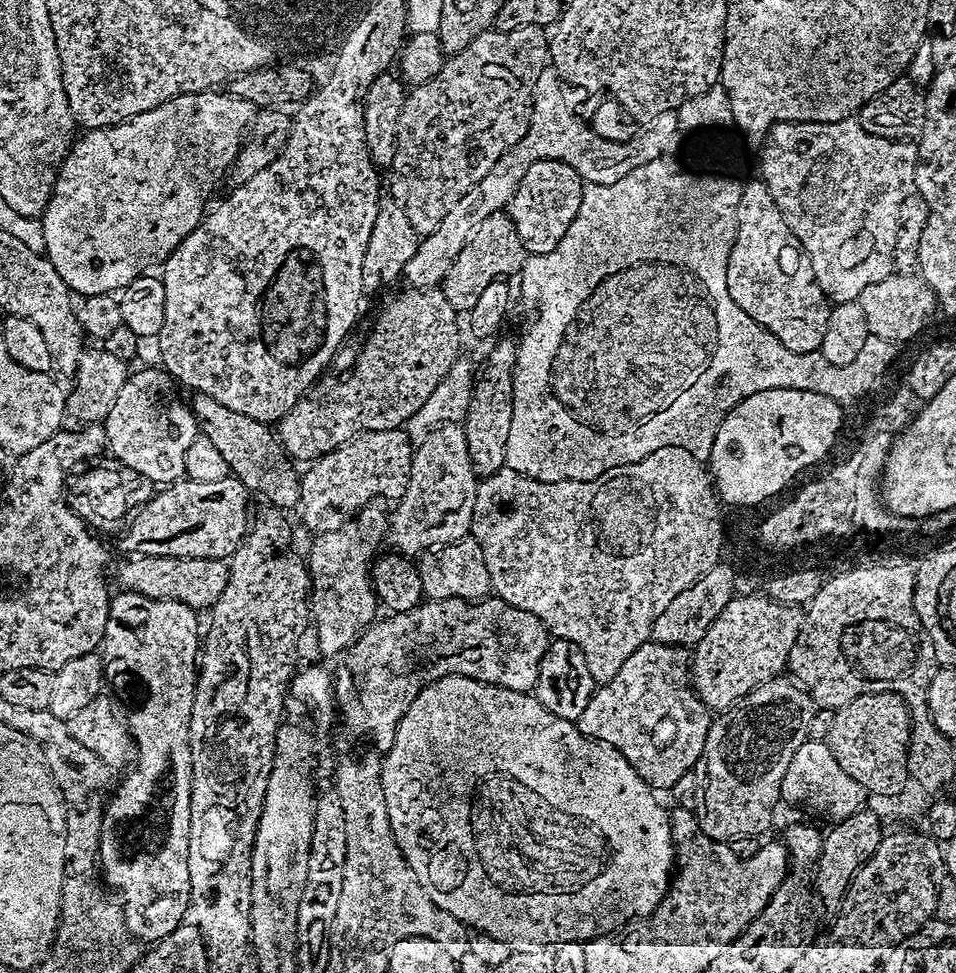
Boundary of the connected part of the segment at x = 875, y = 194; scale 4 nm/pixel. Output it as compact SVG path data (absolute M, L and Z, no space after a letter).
M859 119L815 124L809 120L779 120L764 135L760 148L759 179L766 182L782 222L790 226L801 252L814 270L816 285L833 305L859 301L866 286L893 275L894 226L898 206L916 182L916 144L911 139L878 138L862 130Z

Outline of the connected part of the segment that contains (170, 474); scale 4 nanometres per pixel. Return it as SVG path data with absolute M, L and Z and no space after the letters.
M144 368L129 375L102 423L107 451L130 466L130 470L138 470L145 481L157 480L157 485L164 486L177 479L183 469L184 451L197 427L189 405L172 393L172 377L156 368Z

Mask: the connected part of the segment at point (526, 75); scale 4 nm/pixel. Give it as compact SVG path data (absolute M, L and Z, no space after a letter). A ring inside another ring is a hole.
M522 26L518 30L506 30L505 32L497 32L495 30L483 32L474 37L461 52L451 53L445 59L441 69L429 81L424 84L415 85L405 95L402 114L398 118L394 162L387 173L387 176L389 175L388 180L386 176L386 188L387 191L388 188L392 191L389 192L391 199L395 200L398 206L402 206L402 210L406 210L406 218L410 218L410 226L414 226L417 236L423 238L430 235L440 225L442 218L446 218L446 214L450 214L450 206L454 206L454 202L458 202L458 198L462 198L462 194L466 194L470 190L470 186L482 182L482 178L486 178L490 166L494 166L494 162L498 162L498 158L502 158L502 154L510 151L526 134L526 130L530 126L530 118L532 117L534 82L538 82L538 74L549 63L549 39L549 33L538 26Z

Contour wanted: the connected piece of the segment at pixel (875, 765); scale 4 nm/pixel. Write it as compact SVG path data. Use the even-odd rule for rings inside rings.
M862 692L853 695L831 713L826 743L838 766L863 786L865 793L888 792L906 772L906 747L910 708L896 692Z

